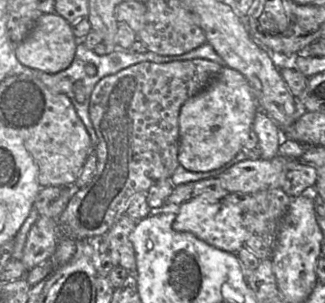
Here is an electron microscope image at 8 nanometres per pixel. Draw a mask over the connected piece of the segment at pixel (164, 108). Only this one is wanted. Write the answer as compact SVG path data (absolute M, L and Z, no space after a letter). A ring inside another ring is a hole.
M202 58L166 63L144 61L122 69L116 74L103 77L96 84L89 105L90 119L98 137L95 147L97 166L94 176L85 187L74 190L67 207L57 218L39 216L33 224L20 259L28 270L49 261L62 238L78 241L105 236L126 214L128 204L135 194L146 193L155 182L172 176L179 166L178 118L181 106L215 79L222 68L220 64Z

